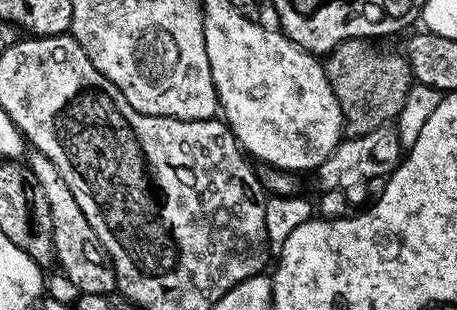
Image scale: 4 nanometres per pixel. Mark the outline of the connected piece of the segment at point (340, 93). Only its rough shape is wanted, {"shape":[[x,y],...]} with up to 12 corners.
{"shape":[[346,39],[325,59],[351,137],[388,126],[413,84],[406,54]]}

